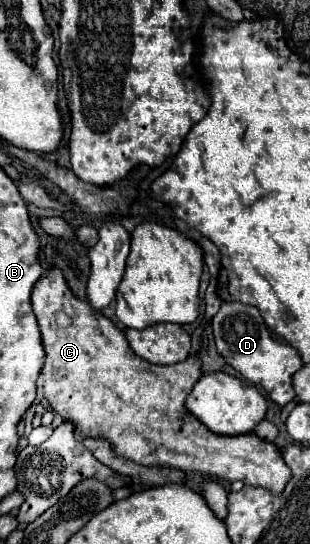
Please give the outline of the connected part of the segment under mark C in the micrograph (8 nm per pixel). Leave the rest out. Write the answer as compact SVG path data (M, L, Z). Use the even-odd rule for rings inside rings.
M57 268L49 270L39 278L39 282L33 286L31 302L39 322L43 348L47 354L41 370L43 396L51 404L51 410L59 414L63 420L71 422L75 430L81 430L81 434L103 434L101 438L109 438L117 456L123 456L147 468L159 466L177 468L183 472L201 472L217 482L241 480L247 486L267 488L271 494L279 494L281 490L285 490L285 484L293 472L285 464L283 454L275 444L261 440L257 434L213 434L205 424L201 424L195 416L187 412L185 398L191 394L193 386L203 376L203 364L199 354L191 354L185 362L177 362L173 366L149 364L143 358L137 358L137 354L133 354L133 350L129 348L123 332L117 330L109 318L105 318L101 312L93 314L85 300L77 300L71 294L61 270ZM55 312L65 312L71 318L71 326L67 330L57 328L53 320Z

